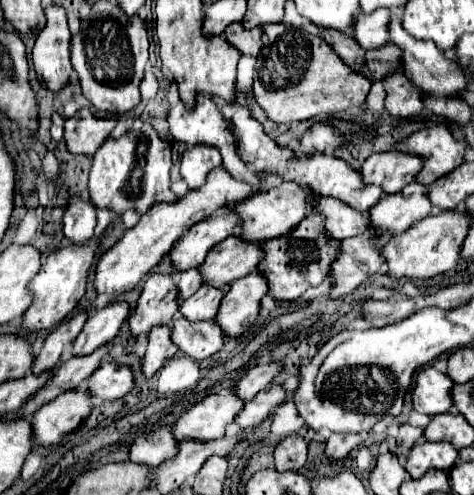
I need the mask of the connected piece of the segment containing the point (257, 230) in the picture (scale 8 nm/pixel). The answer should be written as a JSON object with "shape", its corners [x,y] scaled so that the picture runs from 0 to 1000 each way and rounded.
{"shape":[[[597,366],[584,378],[572,378],[555,390],[542,390],[508,410],[496,414],[496,426],[513,438],[508,455],[508,479],[521,487],[563,487],[568,479],[589,479],[597,471],[610,471],[610,463],[627,459],[652,430],[665,426],[665,402],[677,394],[656,390],[656,382],[635,378],[622,366]]]}

